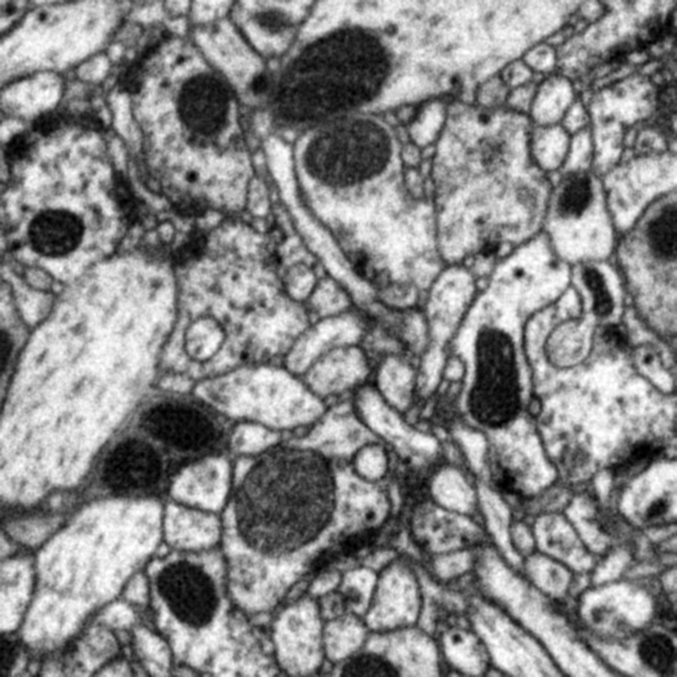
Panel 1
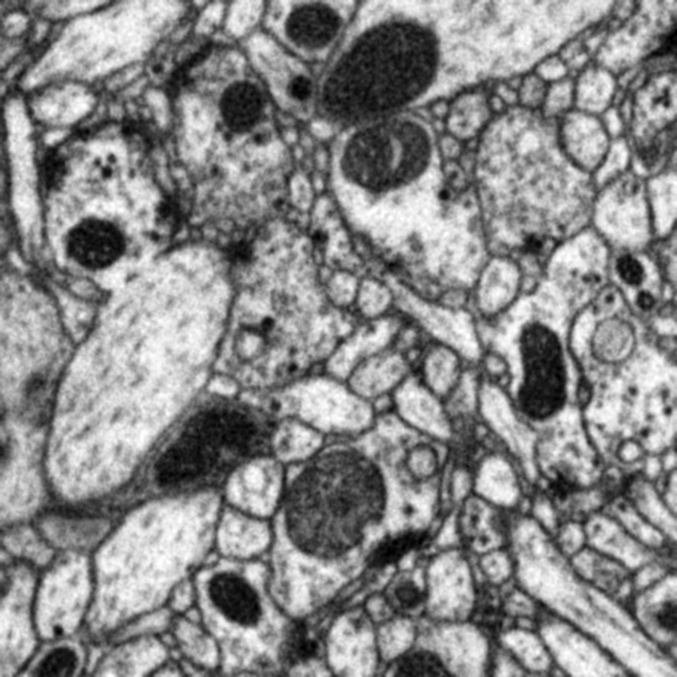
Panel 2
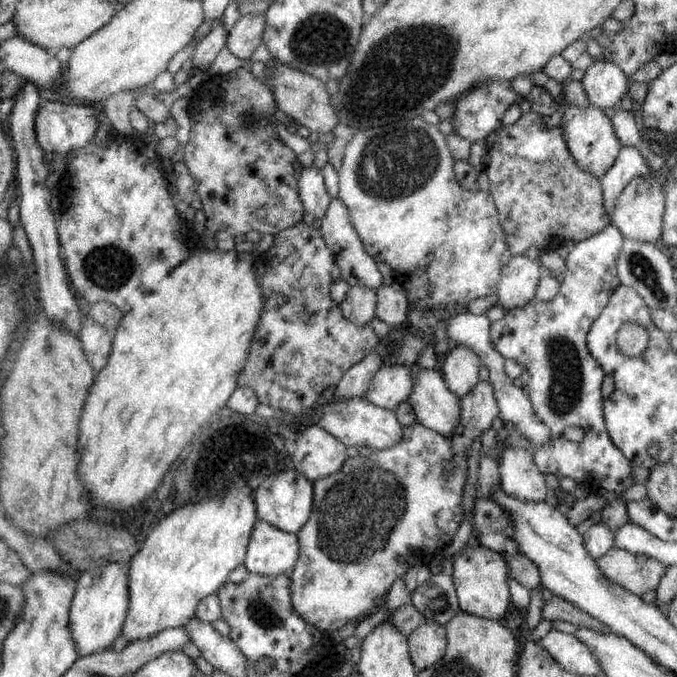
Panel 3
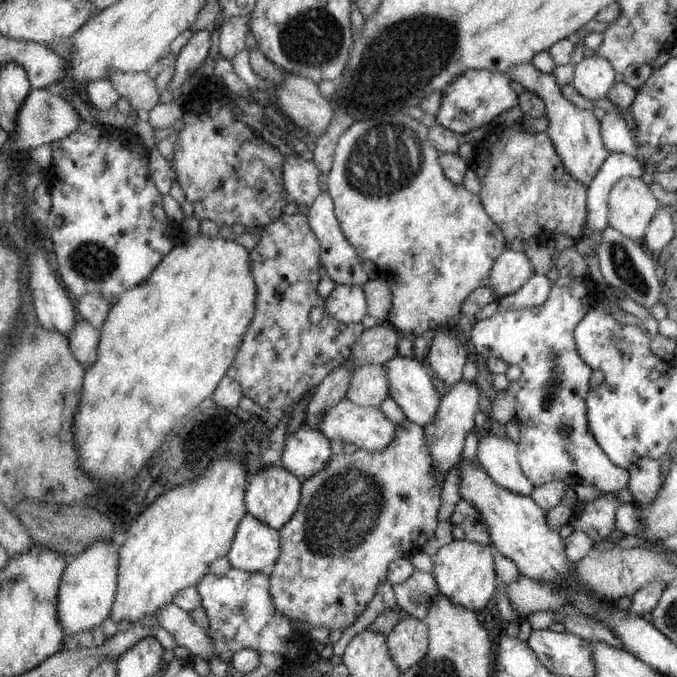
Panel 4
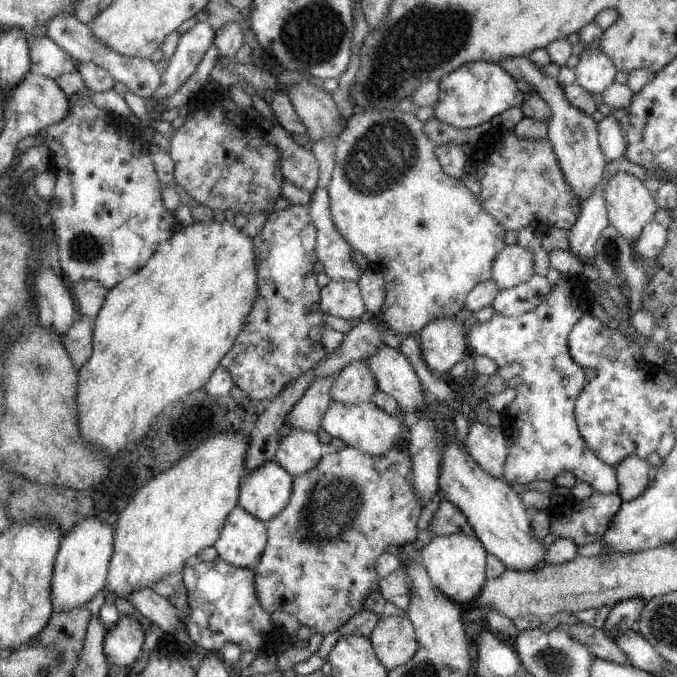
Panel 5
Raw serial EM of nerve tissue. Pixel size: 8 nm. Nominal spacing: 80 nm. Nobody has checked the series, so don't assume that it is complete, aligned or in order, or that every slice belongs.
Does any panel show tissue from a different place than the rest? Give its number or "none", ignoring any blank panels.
none

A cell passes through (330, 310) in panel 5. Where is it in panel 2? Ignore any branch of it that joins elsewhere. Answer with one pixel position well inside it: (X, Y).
(344, 287)

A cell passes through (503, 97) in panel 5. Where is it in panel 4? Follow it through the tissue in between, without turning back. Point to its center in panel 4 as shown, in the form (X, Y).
(473, 101)

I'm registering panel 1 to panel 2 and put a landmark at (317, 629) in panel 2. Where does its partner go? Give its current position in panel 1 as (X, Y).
(264, 627)

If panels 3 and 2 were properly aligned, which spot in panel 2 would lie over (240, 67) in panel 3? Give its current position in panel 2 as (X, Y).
(232, 52)

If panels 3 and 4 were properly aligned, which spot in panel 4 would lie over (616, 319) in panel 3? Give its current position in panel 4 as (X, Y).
(602, 318)

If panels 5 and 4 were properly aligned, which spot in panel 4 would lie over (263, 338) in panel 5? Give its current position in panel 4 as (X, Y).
(269, 346)

